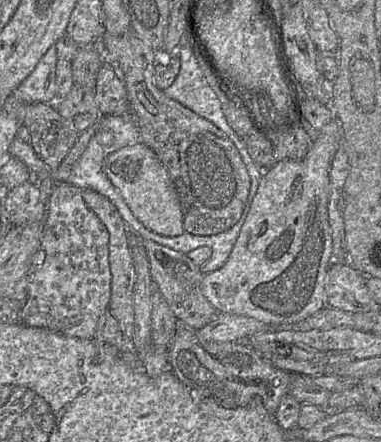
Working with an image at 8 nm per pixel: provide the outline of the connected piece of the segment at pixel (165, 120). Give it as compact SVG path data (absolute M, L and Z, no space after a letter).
M186 29L179 40L176 53L180 58L179 73L174 82L168 88L163 90L164 94L170 99L167 99L167 101L150 101L150 103L142 102L142 104L131 104L133 117L102 115L97 121L95 134L90 139L84 153L70 170L67 178L68 183L75 185L82 190L93 190L107 197L118 209L129 231L137 234L138 236L146 234L146 232L133 218L134 214L120 194L119 190L110 181L103 168L106 157L124 147L143 142L155 152L162 165L166 168L178 193L183 213L184 229L186 232L193 235L216 235L232 228L239 221L242 215L250 190L251 180L247 168L238 149L230 138L212 122L197 115L187 107L180 104L177 100L177 96L180 96L190 101L190 103L195 103L192 105L198 105L199 103L214 113L218 113L215 111L221 111L220 107L223 107L221 100L209 85L198 64L187 40Z

